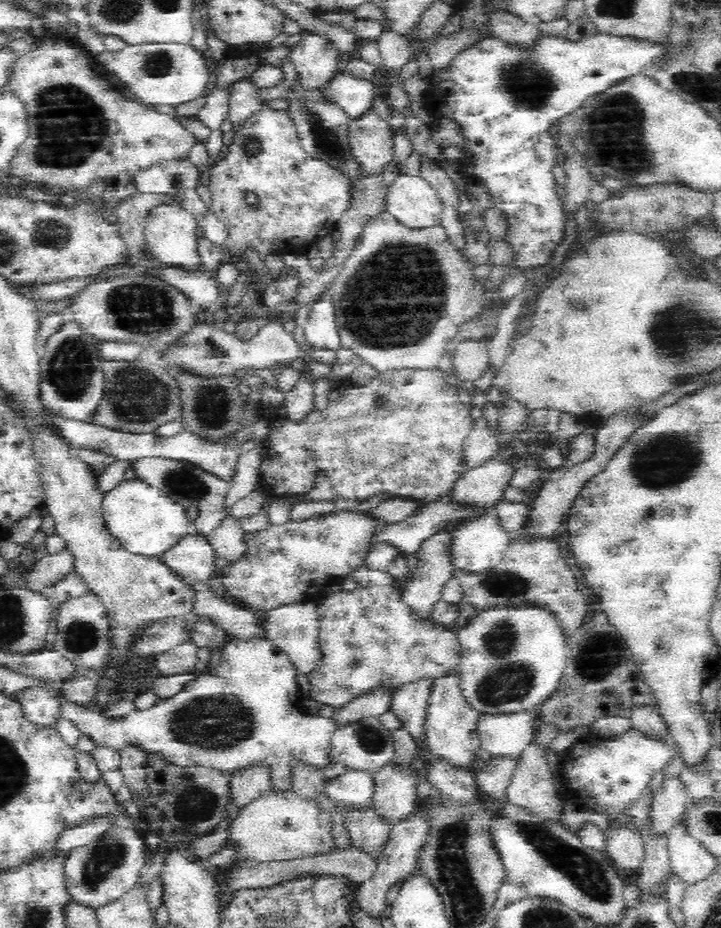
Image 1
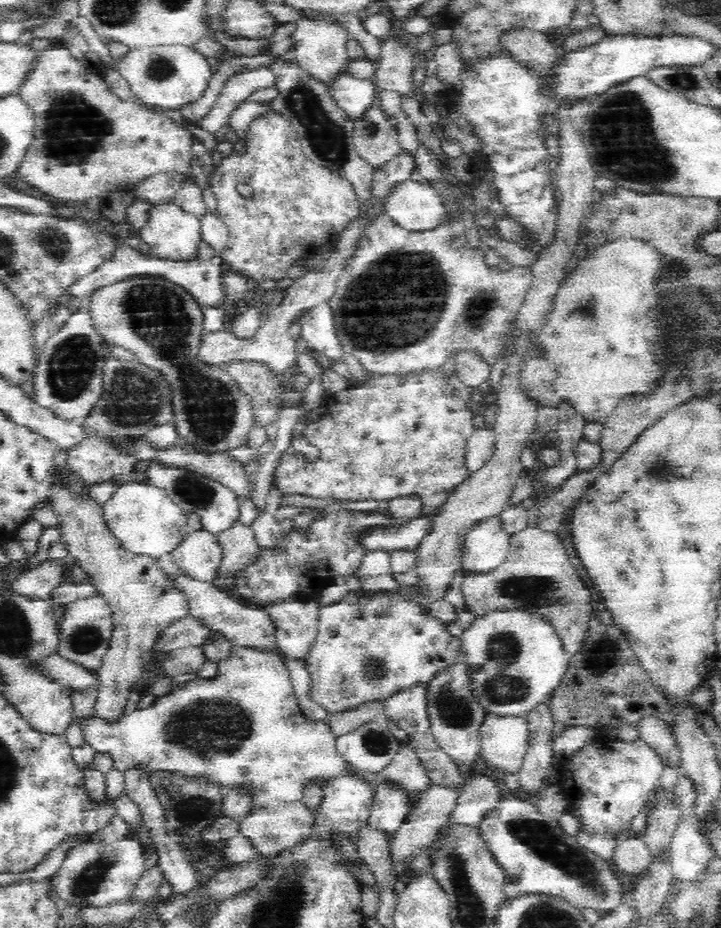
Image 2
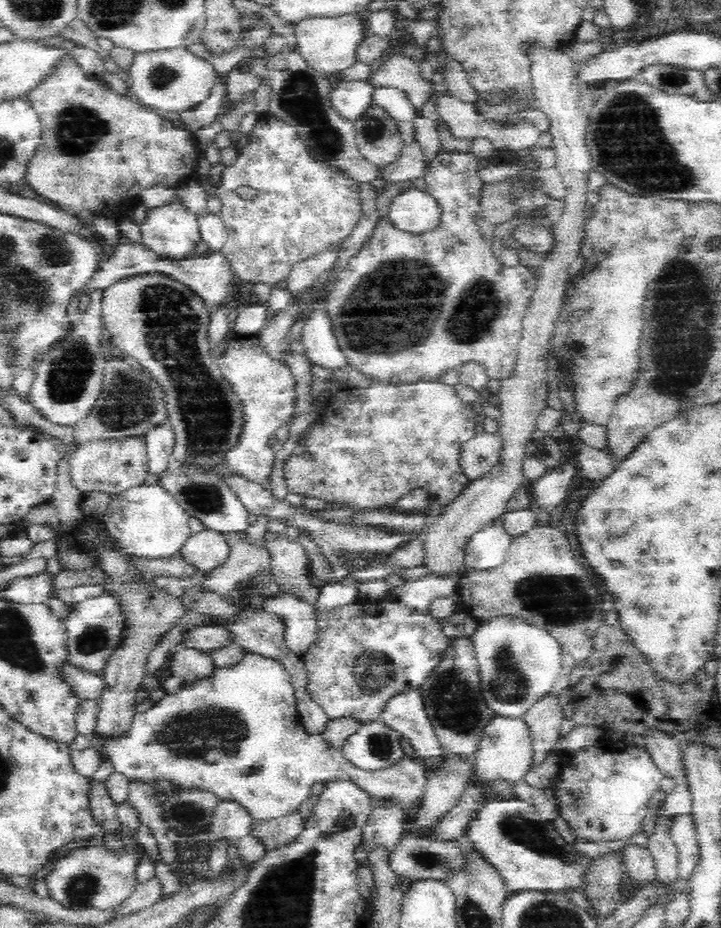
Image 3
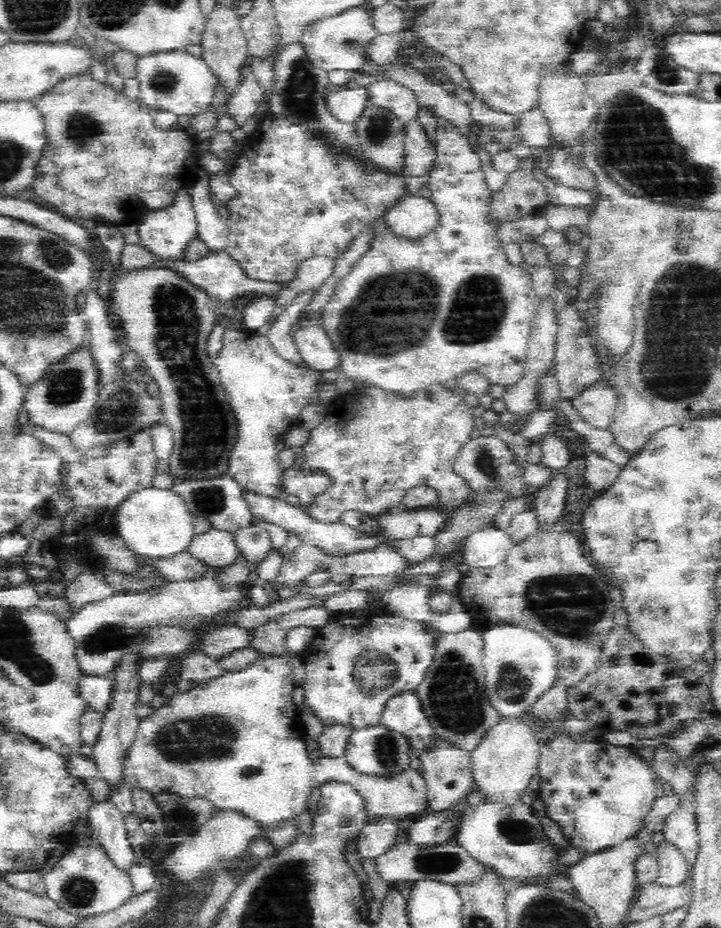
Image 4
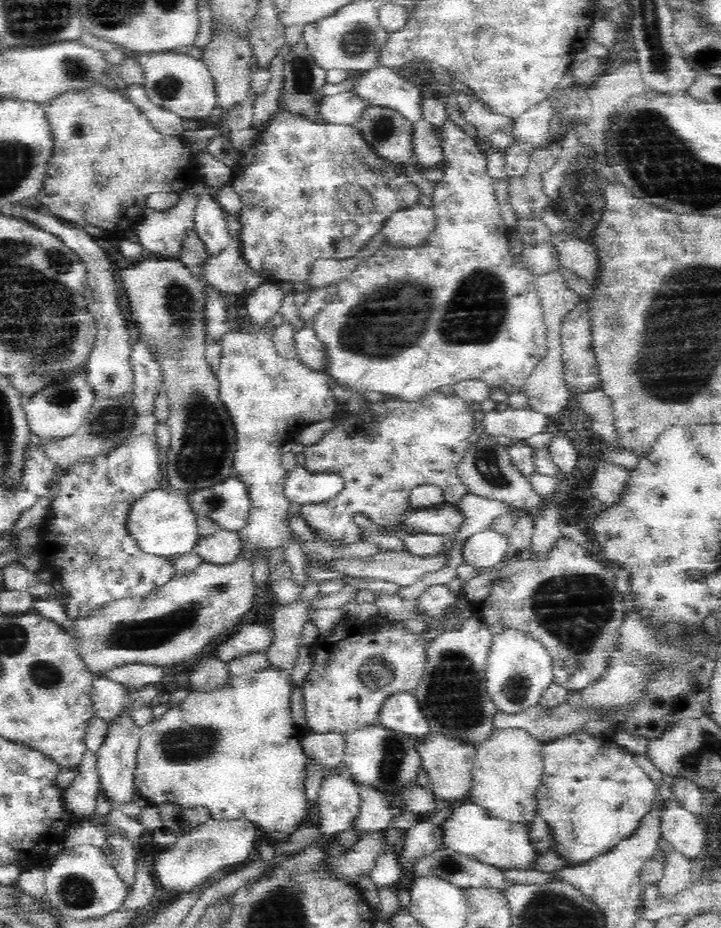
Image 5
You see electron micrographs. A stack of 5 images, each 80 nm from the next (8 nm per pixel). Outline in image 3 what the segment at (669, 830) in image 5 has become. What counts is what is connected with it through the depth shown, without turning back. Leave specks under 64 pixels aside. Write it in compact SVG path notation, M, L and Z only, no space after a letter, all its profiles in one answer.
M693 815L674 816L670 834L678 849L678 879L688 882L693 878L692 872L694 872L698 862L700 862L700 843L698 843Z

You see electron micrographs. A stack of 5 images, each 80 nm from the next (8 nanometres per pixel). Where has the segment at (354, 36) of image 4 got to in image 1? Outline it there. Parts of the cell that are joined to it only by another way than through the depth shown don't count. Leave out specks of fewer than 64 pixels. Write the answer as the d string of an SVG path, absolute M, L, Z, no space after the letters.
M303 29L299 35L301 39L290 51L290 60L296 66L297 82L305 90L322 90L339 72L339 51L322 35L318 36Z

